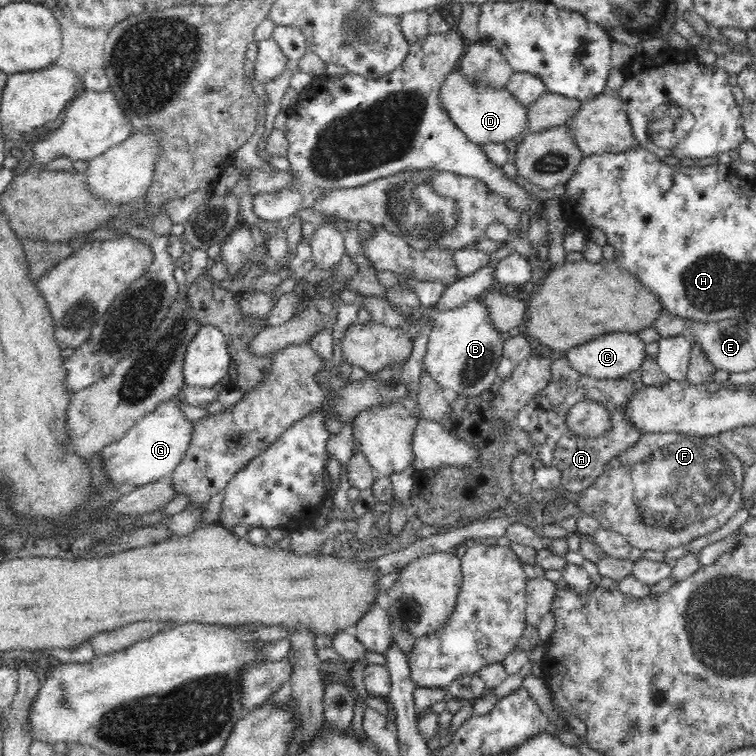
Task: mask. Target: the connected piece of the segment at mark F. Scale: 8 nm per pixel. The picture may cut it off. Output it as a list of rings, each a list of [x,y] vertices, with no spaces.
[[[661,432],[660,434],[650,434],[650,440],[646,438],[646,442],[638,442],[634,448],[630,448],[628,451],[622,452],[617,458],[610,461],[603,474],[600,474],[596,481],[584,490],[584,494],[581,494],[577,501],[580,514],[593,516],[598,520],[598,524],[602,529],[614,530],[630,543],[632,547],[642,549],[643,551],[652,550],[653,552],[660,552],[665,554],[672,548],[685,544],[688,545],[699,536],[704,536],[712,530],[716,530],[718,526],[722,526],[734,512],[738,512],[740,508],[743,508],[743,495],[740,488],[743,484],[742,477],[742,466],[743,462],[740,461],[735,455],[732,455],[723,445],[717,437],[711,436],[699,436],[699,435],[688,435],[688,434],[676,434]]]

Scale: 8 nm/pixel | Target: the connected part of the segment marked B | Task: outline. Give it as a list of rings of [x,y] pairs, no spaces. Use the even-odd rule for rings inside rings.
[[[478,298],[440,312],[420,304],[416,315],[429,316],[433,321],[421,362],[422,373],[428,373],[428,377],[432,377],[442,391],[452,389],[458,397],[475,397],[488,391],[496,380],[496,368],[503,356],[504,342],[492,325],[486,303]]]

